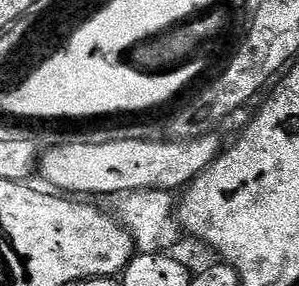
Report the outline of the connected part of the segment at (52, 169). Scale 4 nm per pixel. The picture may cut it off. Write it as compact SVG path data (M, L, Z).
M216 134L200 135L197 139L170 141L162 139L109 139L106 143L61 143L58 147L49 147L40 152L39 175L50 183L54 192L69 197L93 197L89 195L124 196L130 191L168 191L173 187L184 188L196 175L206 171L217 160L223 150L223 143Z

